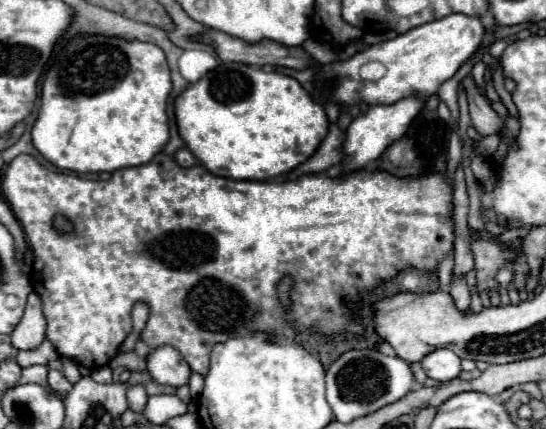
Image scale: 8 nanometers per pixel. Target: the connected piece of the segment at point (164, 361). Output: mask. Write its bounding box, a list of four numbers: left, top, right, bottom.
[146,345,192,387]

